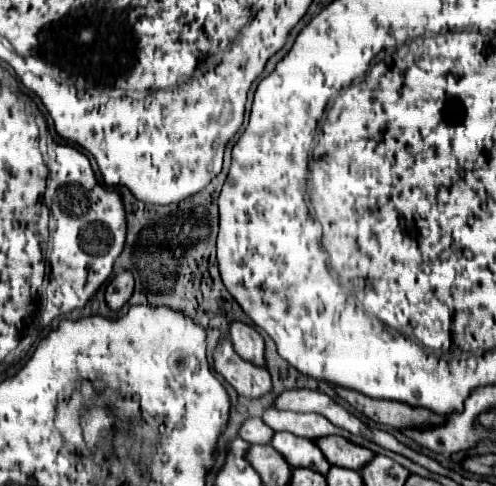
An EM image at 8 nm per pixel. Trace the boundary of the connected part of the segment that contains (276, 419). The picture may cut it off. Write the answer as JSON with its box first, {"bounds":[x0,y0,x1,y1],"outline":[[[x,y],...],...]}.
{"bounds":[263,408,399,462],"outline":[[[269,408],[265,414],[263,414],[263,420],[277,432],[277,430],[285,430],[285,432],[291,432],[291,434],[297,434],[301,438],[311,438],[311,440],[317,440],[317,438],[323,438],[323,436],[331,436],[331,434],[337,434],[337,436],[343,436],[355,444],[361,444],[361,446],[367,446],[369,450],[373,450],[375,454],[383,454],[383,456],[389,456],[393,460],[399,462],[399,454],[395,452],[389,452],[381,446],[377,446],[375,442],[363,438],[363,436],[355,436],[343,428],[337,428],[333,426],[325,416],[319,416],[319,414],[299,414],[299,412],[283,412],[283,410],[277,410],[277,408]]]}

